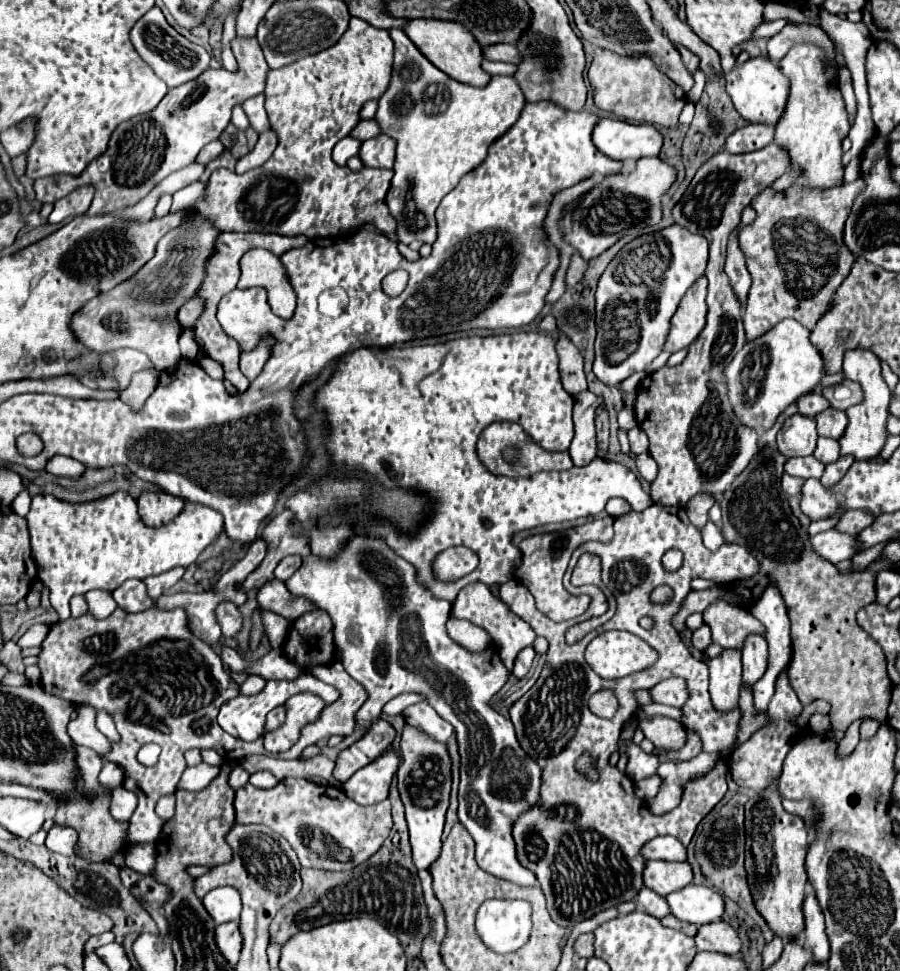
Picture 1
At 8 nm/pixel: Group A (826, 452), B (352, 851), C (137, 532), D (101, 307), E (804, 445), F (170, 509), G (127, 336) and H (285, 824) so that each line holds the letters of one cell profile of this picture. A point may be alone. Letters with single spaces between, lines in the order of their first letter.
A
B H
C
D G
E
F

